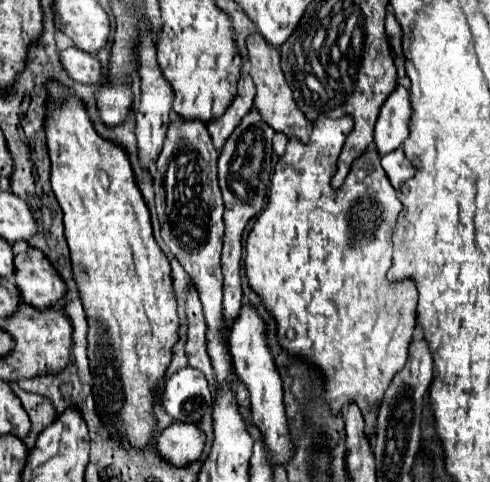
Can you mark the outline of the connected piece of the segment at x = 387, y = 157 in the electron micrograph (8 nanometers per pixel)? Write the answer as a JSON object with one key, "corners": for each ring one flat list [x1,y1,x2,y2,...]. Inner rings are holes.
{"corners":[[396,148,388,154,384,154,382,156,382,168,386,170,386,174,388,174,388,178,396,190,400,190,400,186,406,180,410,180,416,172,416,166,406,158,402,148]]}

